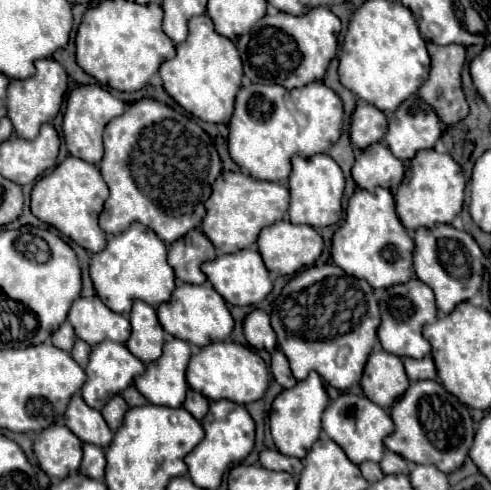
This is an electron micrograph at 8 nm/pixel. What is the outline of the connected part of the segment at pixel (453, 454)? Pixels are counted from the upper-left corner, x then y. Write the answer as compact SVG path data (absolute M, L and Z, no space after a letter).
M437 380L411 382L405 396L391 406L391 418L395 432L385 438L385 446L391 452L397 452L415 464L433 464L445 474L463 466L473 444L475 428L467 406L449 394L443 384Z

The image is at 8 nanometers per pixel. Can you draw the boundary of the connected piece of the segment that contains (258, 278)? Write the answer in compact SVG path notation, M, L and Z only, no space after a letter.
M241 250L235 254L219 254L215 260L205 262L201 266L203 274L207 276L207 280L213 284L213 288L217 288L217 294L233 306L249 306L249 304L257 304L261 302L273 288L269 272L261 260L261 254L257 250Z

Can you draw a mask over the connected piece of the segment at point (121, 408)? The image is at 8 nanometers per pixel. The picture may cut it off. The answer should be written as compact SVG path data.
M113 396L113 400L109 400L109 404L105 404L105 408L101 410L101 414L105 416L105 422L109 424L111 432L117 432L117 428L123 424L123 416L127 412L127 404L121 396Z

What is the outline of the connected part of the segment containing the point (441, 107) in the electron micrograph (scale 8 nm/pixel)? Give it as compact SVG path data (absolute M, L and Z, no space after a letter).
M427 42L427 50L431 56L431 70L429 70L429 78L419 88L419 96L437 112L441 124L455 126L459 120L463 120L469 114L469 106L465 102L463 88L461 88L461 68L465 62L465 46L459 46L459 44L437 46L433 42Z

